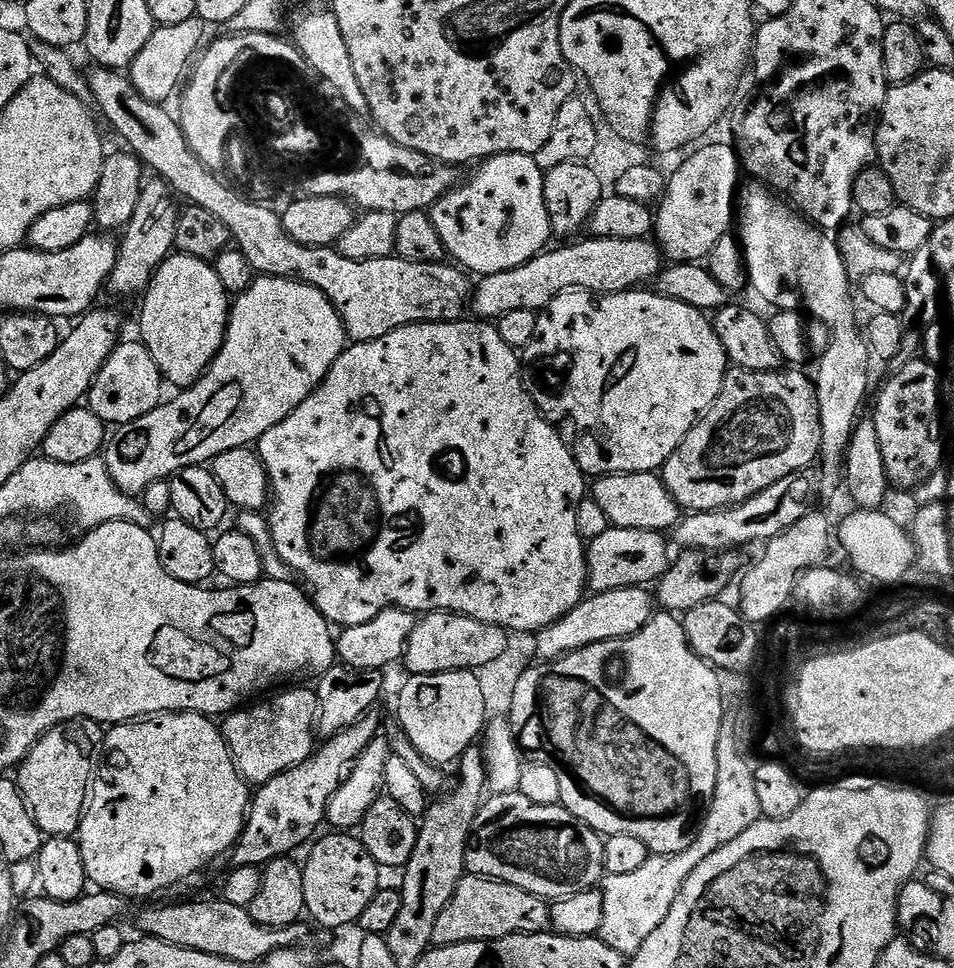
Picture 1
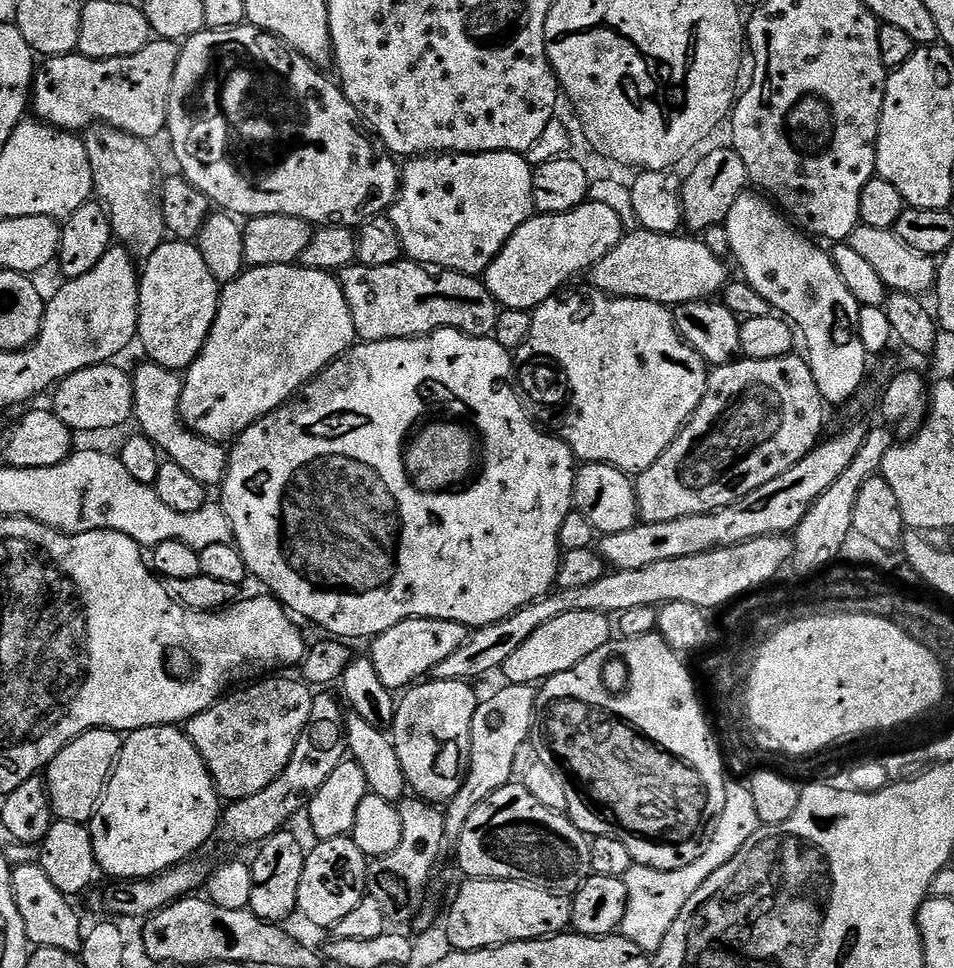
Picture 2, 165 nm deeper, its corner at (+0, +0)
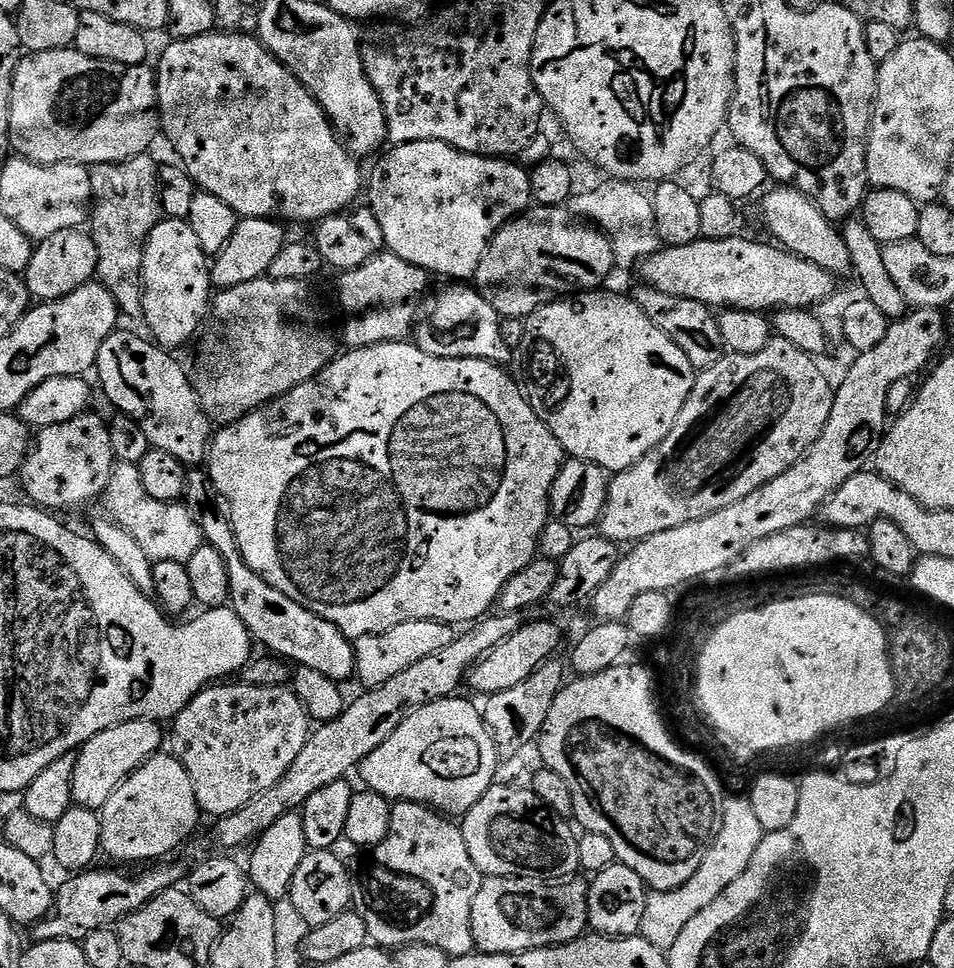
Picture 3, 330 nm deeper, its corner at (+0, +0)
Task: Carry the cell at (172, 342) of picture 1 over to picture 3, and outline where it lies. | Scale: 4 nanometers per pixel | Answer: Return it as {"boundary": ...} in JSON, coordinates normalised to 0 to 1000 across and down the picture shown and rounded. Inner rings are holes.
{"boundary":[[[169,226],[161,233],[151,259],[151,325],[150,334],[155,334],[158,350],[173,362],[186,362],[210,339],[214,326],[219,325],[224,310],[220,267],[212,258],[203,238],[199,238],[196,227]]]}

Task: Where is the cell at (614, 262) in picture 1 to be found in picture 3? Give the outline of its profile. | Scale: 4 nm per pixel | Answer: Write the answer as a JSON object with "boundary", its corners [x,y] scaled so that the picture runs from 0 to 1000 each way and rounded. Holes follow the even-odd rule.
{"boundary":[[[779,243],[760,248],[739,248],[737,246],[723,250],[719,254],[693,255],[680,269],[675,270],[674,292],[686,300],[694,300],[694,304],[702,304],[711,308],[719,308],[727,312],[736,312],[747,320],[761,318],[784,318],[788,322],[804,323],[806,320],[819,318],[854,319],[872,301],[877,290],[866,279],[853,275],[853,271],[831,264],[829,260],[812,251],[796,252],[792,248],[780,248]]]}

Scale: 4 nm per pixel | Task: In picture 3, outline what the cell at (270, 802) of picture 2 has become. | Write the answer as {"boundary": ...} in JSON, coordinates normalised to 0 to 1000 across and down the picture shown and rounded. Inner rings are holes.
{"boundary":[[[164,890],[152,901],[137,905],[134,901],[101,901],[89,899],[70,906],[67,914],[57,921],[55,938],[36,956],[32,956],[34,971],[78,971],[87,973],[93,963],[104,959],[125,956],[133,946],[139,946],[153,932],[157,932],[166,924],[177,921],[178,918],[192,914],[199,900],[198,894]]]}

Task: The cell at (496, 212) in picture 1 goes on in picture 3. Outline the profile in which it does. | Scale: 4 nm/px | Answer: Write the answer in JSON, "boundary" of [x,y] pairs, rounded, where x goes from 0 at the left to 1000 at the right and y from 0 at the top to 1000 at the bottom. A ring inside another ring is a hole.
{"boundary":[[[454,145],[416,149],[408,152],[398,163],[390,182],[388,178],[384,186],[384,211],[392,225],[396,225],[396,233],[400,233],[404,257],[454,286],[466,285],[470,291],[494,290],[522,238],[559,210],[555,175],[532,163],[498,161],[481,157],[468,147]]]}

